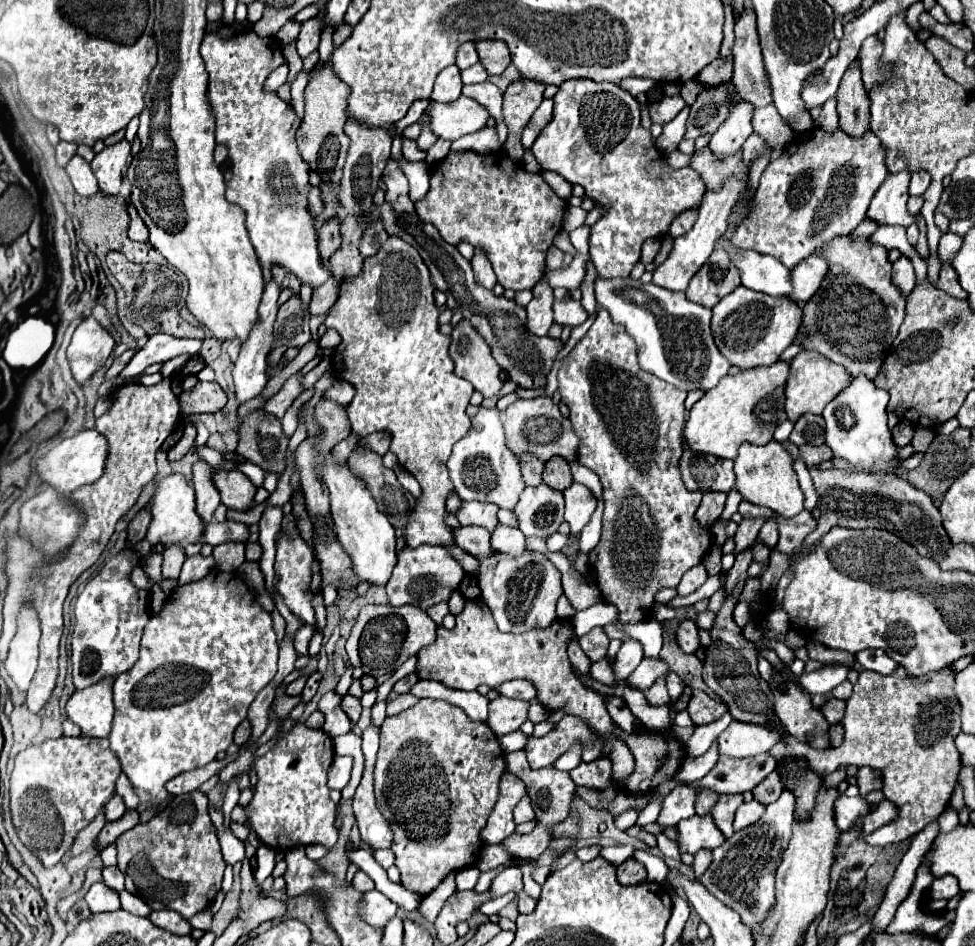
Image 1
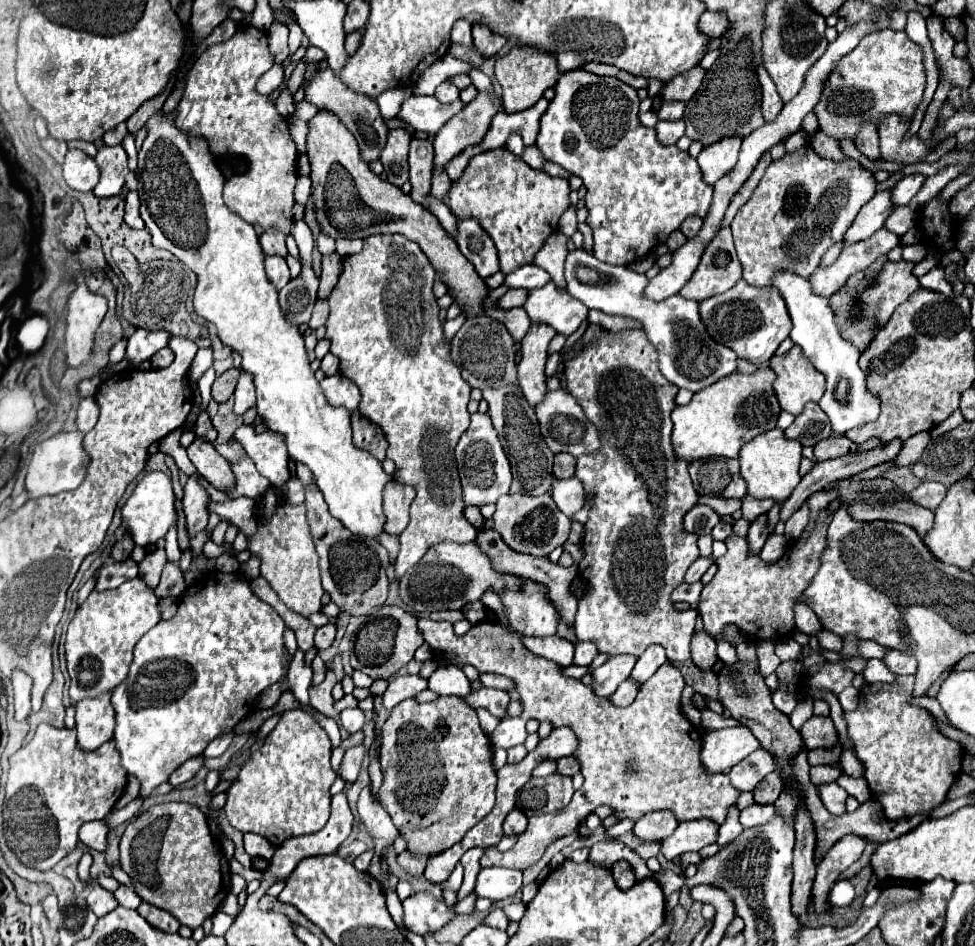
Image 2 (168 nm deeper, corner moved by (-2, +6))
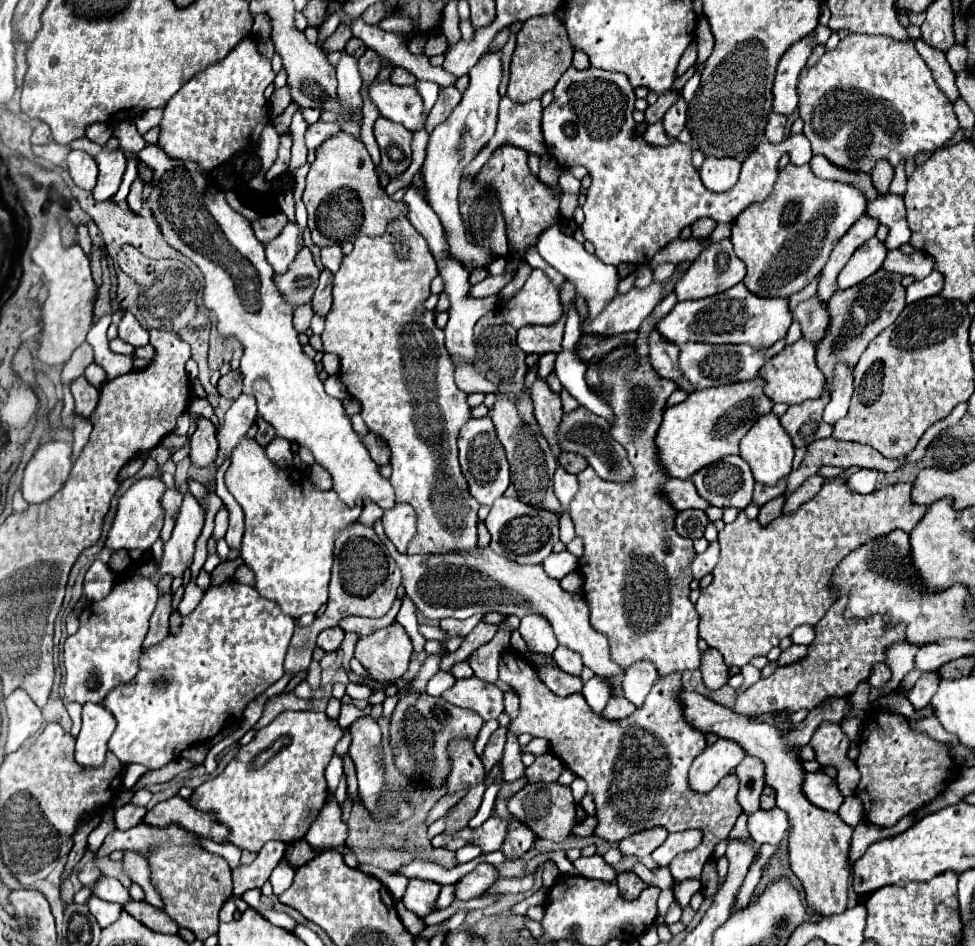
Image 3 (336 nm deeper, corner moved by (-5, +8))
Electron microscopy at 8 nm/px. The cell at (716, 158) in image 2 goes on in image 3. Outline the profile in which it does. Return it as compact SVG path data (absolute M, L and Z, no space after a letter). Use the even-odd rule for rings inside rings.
M706 157L702 169L700 169L700 179L706 189L714 193L724 193L732 189L738 181L740 175L740 161L734 161L730 157L724 157L718 161L716 157Z

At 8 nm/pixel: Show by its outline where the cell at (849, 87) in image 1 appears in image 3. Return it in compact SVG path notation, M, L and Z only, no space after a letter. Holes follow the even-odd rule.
M880 161L878 167L874 167L872 185L874 185L874 189L878 191L880 197L888 193L888 187L890 187L890 183L892 183L892 177L894 177L894 169L890 169L890 165L886 165L884 161Z

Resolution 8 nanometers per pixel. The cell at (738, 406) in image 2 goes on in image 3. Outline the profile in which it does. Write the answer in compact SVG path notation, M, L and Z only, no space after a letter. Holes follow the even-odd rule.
M756 377L754 381L744 381L738 385L722 385L718 389L694 391L686 401L668 407L662 417L662 425L656 433L658 465L668 477L690 479L698 469L738 453L738 443L754 421L772 411L772 401L764 395L764 381Z

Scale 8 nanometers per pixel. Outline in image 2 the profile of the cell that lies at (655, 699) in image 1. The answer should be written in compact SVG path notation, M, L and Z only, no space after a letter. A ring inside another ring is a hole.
M421 617L419 629L423 631L425 643L433 649L433 653L437 657L447 655L449 659L455 659L457 667L473 665L479 673L499 673L499 675L511 677L517 683L517 691L519 691L521 703L523 703L523 713L519 717L507 717L497 725L497 729L491 733L493 747L509 749L513 745L523 745L527 739L526 723L529 719L551 721L553 727L561 727L561 725L573 727L575 735L579 737L579 749L575 751L573 757L577 757L577 761L581 763L581 773L585 777L585 783L579 791L575 791L573 801L559 813L545 813L545 815L531 817L527 829L519 835L517 843L509 851L501 853L497 847L487 847L481 857L481 867L509 867L509 869L523 871L523 869L535 865L543 857L545 849L555 839L577 831L581 821L585 821L585 817L591 811L595 811L599 805L609 805L615 809L617 817L621 817L621 819L629 817L633 821L637 821L639 817L643 817L649 811L671 809L679 821L707 817L715 823L723 823L727 809L737 801L739 791L735 791L735 787L731 787L729 777L721 775L721 773L709 773L701 763L701 733L697 733L697 727L693 723L689 723L689 719L681 713L681 691L683 691L685 681L673 663L665 663L663 667L659 667L659 671L655 671L655 675L643 683L639 695L635 697L635 701L629 707L615 707L613 703L609 703L607 697L595 695L593 689L585 687L579 679L567 677L563 673L563 667L557 665L555 661L549 661L545 657L531 653L523 645L523 635L509 629L507 625L481 621L481 623L473 625L465 635L455 635L451 623Z

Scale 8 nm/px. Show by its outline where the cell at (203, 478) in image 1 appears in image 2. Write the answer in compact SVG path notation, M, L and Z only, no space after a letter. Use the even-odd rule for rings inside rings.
M193 473L187 485L183 487L183 513L187 519L187 531L191 537L207 527L209 503L211 503L211 497L207 489L199 483L199 473Z

